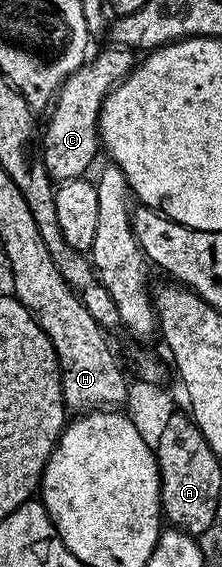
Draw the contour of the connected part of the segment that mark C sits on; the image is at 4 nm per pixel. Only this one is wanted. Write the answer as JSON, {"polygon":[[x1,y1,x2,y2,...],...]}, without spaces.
{"polygon":[[106,46,106,51,101,51,97,56,86,58,79,69,75,69,75,73,71,73,71,77,67,77,67,81,63,81,63,85,57,90,57,98,51,104,51,112,53,116,49,119,49,124,44,124,43,138,40,140,39,147,43,152,45,167,49,170,49,178,54,181,66,181,82,178,86,174,84,172,93,163,93,158,99,152,99,132,97,130,97,122,101,116,101,103,109,92,113,90,115,84,128,77,133,72,135,66,135,55,130,48]]}

